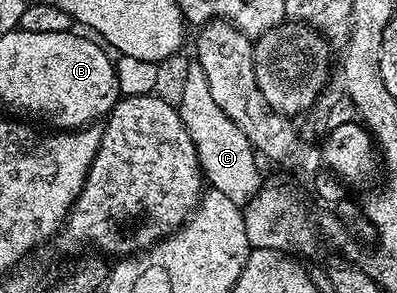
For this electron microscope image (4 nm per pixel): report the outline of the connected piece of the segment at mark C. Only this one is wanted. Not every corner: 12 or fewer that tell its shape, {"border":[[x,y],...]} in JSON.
{"border":[[188,60],[179,117],[208,185],[243,207],[263,187],[245,132]]}

